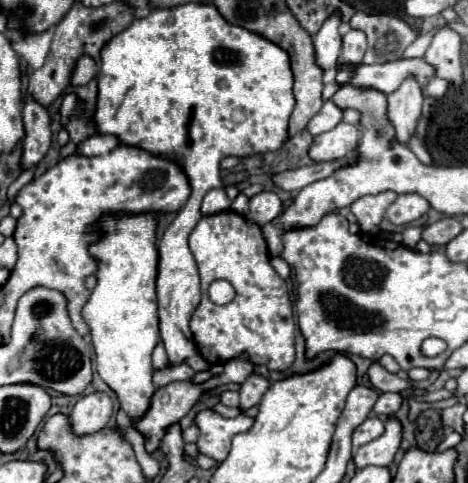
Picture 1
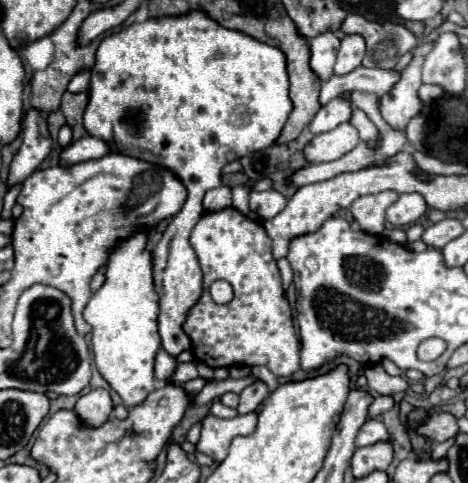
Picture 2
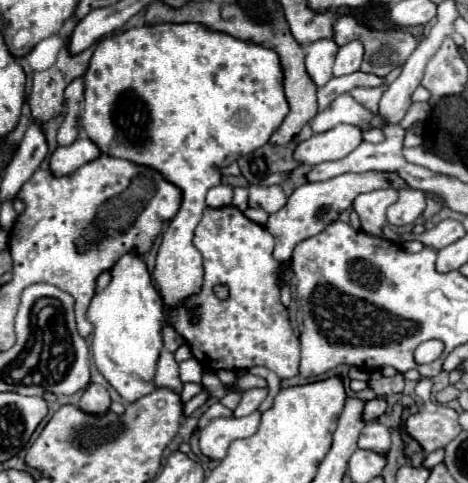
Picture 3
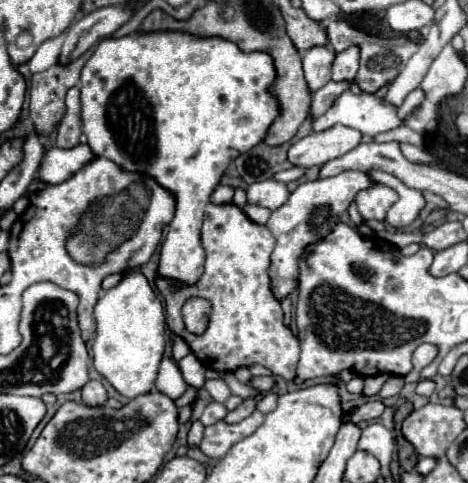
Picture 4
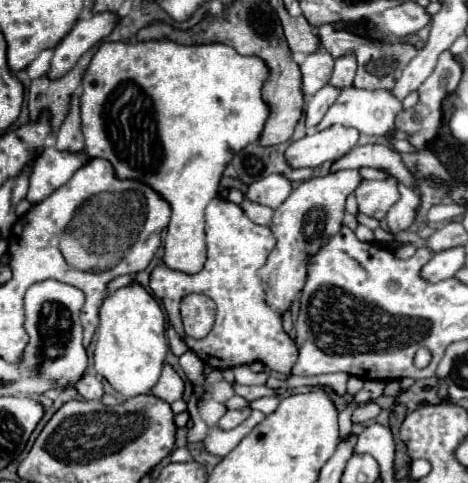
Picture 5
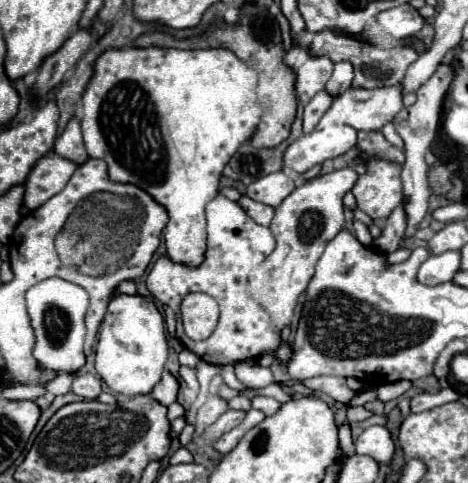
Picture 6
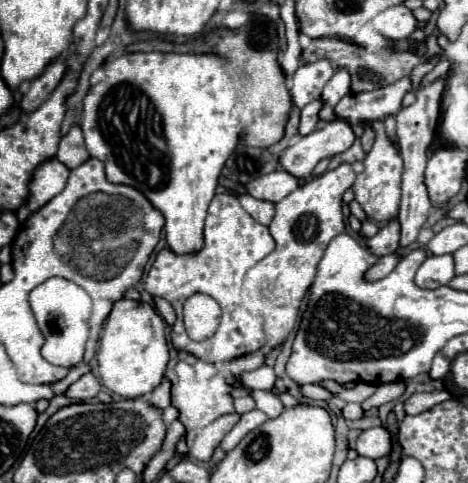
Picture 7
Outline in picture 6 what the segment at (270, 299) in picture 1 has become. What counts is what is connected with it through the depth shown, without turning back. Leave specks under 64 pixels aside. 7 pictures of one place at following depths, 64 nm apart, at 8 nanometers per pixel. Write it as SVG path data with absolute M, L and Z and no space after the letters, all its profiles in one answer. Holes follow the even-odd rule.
M218 194L208 206L206 206L206 232L208 232L208 248L204 254L204 262L200 266L188 266L180 262L172 262L166 254L156 260L152 266L148 278L146 278L146 288L150 294L160 300L162 304L170 306L176 316L176 338L182 342L184 348L192 350L198 358L204 362L216 364L216 366L226 366L226 364L236 364L242 360L250 358L260 358L264 352L272 350L276 358L282 364L290 362L292 350L288 344L280 342L280 332L274 332L270 326L268 314L256 304L246 298L246 270L254 270L276 246L276 240L270 232L270 228L264 228L256 224L246 210L238 206L238 202L228 200L226 196ZM188 292L204 292L212 298L216 298L220 306L220 322L216 330L212 332L210 338L202 342L190 340L184 330L182 330L182 320L180 320L180 304Z

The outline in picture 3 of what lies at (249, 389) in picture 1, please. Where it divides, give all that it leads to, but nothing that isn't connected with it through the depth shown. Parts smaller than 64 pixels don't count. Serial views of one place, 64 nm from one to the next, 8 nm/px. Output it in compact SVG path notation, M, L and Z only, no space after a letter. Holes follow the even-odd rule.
M252 388L252 390L242 392L242 402L234 410L234 418L242 418L242 416L248 416L254 410L258 410L258 406L266 398L266 394L268 394L266 388Z

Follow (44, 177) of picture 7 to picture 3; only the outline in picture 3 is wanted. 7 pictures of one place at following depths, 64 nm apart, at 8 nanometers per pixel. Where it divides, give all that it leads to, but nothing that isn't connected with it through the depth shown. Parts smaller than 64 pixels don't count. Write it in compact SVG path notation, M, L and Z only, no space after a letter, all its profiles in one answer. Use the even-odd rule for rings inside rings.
M84 138L64 148L58 146L52 152L48 166L50 166L50 172L56 172L56 176L68 176L68 172L74 172L76 168L80 168L80 164L88 164L96 160L100 154L102 152L96 148L96 144Z

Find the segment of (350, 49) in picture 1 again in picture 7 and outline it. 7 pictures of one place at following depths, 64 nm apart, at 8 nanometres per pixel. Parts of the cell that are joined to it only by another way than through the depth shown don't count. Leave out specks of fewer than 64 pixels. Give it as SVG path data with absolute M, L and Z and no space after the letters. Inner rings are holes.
M336 68L334 70L334 76L330 78L330 82L324 86L324 92L322 92L322 108L318 112L318 118L320 120L326 120L326 122L332 122L336 120L336 104L340 102L342 96L346 96L350 92L350 74L346 68Z

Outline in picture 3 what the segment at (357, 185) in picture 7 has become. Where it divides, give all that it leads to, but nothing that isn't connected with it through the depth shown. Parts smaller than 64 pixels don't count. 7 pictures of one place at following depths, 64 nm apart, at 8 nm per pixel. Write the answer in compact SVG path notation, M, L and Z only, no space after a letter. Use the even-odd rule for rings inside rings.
M384 188L384 190L372 190L366 194L356 196L354 210L360 216L362 230L372 236L382 236L382 226L386 222L386 208L396 202L396 190Z

